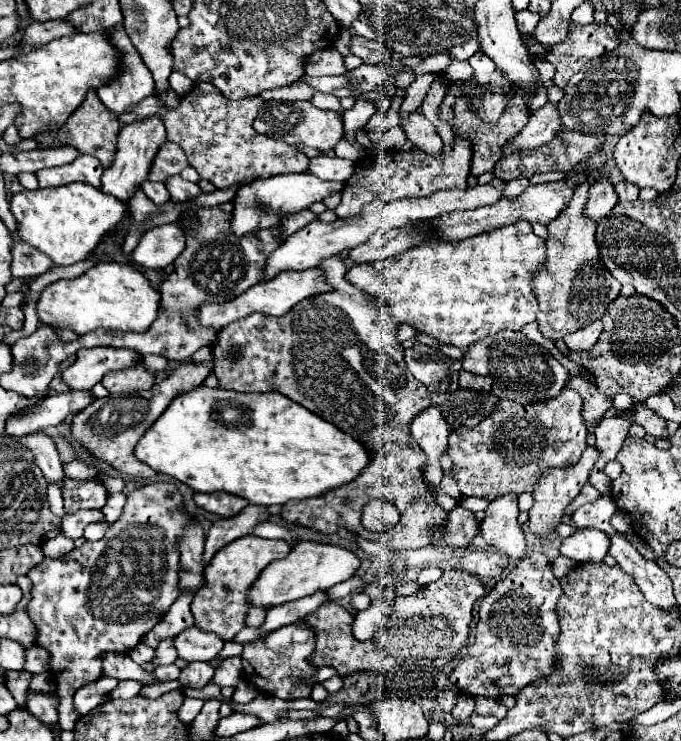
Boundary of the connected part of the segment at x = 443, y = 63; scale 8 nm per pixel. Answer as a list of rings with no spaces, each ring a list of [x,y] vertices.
[[[441,52],[441,54],[435,54],[435,56],[427,56],[419,66],[413,68],[413,72],[415,74],[425,74],[427,68],[429,68],[429,72],[439,72],[439,70],[445,70],[451,60],[453,58],[451,58],[449,52]]]

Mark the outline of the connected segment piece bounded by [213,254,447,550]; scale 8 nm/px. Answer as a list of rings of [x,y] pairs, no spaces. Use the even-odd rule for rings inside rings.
[[[341,254],[321,260],[317,268],[323,268],[323,272],[327,272],[327,284],[331,286],[331,292],[302,300],[285,316],[271,318],[263,314],[253,314],[243,320],[231,322],[219,330],[217,342],[213,346],[213,370],[219,380],[219,386],[237,392],[281,392],[293,402],[331,422],[345,434],[353,436],[369,452],[371,460],[367,468],[363,468],[363,472],[351,484],[339,486],[311,500],[287,502],[281,512],[285,520],[315,528],[323,534],[333,534],[339,526],[351,528],[363,538],[371,542],[381,542],[391,550],[407,550],[435,544],[443,536],[447,512],[435,502],[433,496],[429,496],[429,486],[423,482],[427,454],[409,434],[409,422],[413,420],[413,416],[431,404],[427,390],[411,376],[411,372],[407,372],[407,366],[403,362],[403,348],[395,338],[397,324],[387,316],[383,306],[377,306],[371,296],[367,296],[345,280],[347,268],[343,264]],[[343,498],[349,498],[351,502],[343,504]],[[371,498],[391,500],[401,512],[399,524],[385,534],[371,532],[361,524],[361,510]]]

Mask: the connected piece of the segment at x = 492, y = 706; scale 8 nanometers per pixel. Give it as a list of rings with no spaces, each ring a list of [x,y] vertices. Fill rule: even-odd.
[[[477,696],[475,700],[477,700],[477,706],[475,706],[475,712],[477,712],[477,714],[483,714],[483,716],[493,714],[493,716],[497,716],[499,720],[505,718],[507,708],[503,706],[501,700],[497,700],[497,698],[483,698],[483,696]]]

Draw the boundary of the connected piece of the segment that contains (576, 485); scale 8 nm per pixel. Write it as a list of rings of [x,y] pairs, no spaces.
[[[587,446],[587,450],[583,452],[581,460],[573,466],[573,468],[565,468],[565,470],[559,470],[559,468],[553,468],[553,470],[547,470],[545,476],[537,482],[535,490],[533,490],[533,508],[529,510],[529,532],[535,534],[537,538],[545,538],[549,536],[551,532],[555,532],[555,528],[559,526],[559,522],[563,520],[565,516],[565,508],[573,502],[573,498],[581,492],[581,486],[589,480],[589,474],[591,474],[591,468],[593,464],[599,460],[599,450],[595,446]]]

